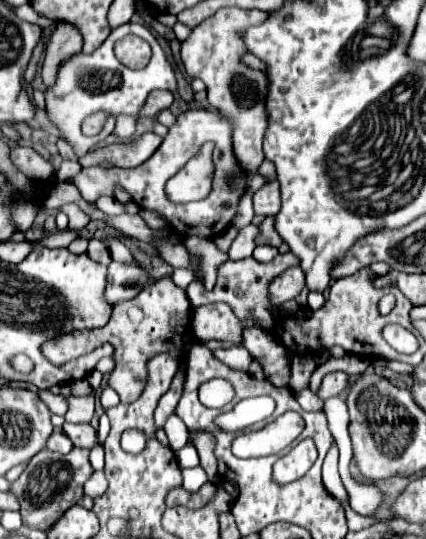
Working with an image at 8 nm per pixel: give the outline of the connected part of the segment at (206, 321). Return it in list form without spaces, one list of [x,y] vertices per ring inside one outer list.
[[[215,302],[193,308],[193,332],[199,344],[207,340],[225,340],[241,344],[241,330],[255,324],[253,320],[239,320],[229,306]]]

